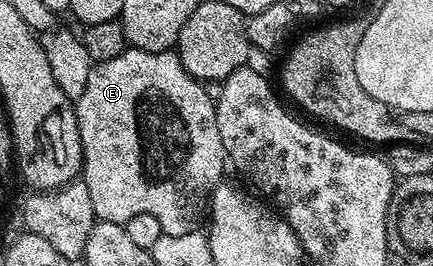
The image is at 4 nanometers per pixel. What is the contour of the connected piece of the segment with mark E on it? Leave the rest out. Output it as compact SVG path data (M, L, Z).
M129 46L118 57L110 61L102 61L93 66L90 73L90 81L86 81L86 89L80 99L75 100L76 120L78 121L78 133L82 141L82 153L84 165L82 168L82 181L86 189L90 189L90 201L94 205L94 213L97 220L102 223L125 223L130 217L138 217L138 213L150 213L158 217L158 225L162 225L164 234L177 235L178 233L190 233L201 226L200 218L205 218L210 207L212 190L220 186L225 178L226 156L222 137L218 137L218 121L216 120L216 105L213 96L208 96L209 88L199 79L195 79L182 65L179 54L171 51L143 51L137 47Z

